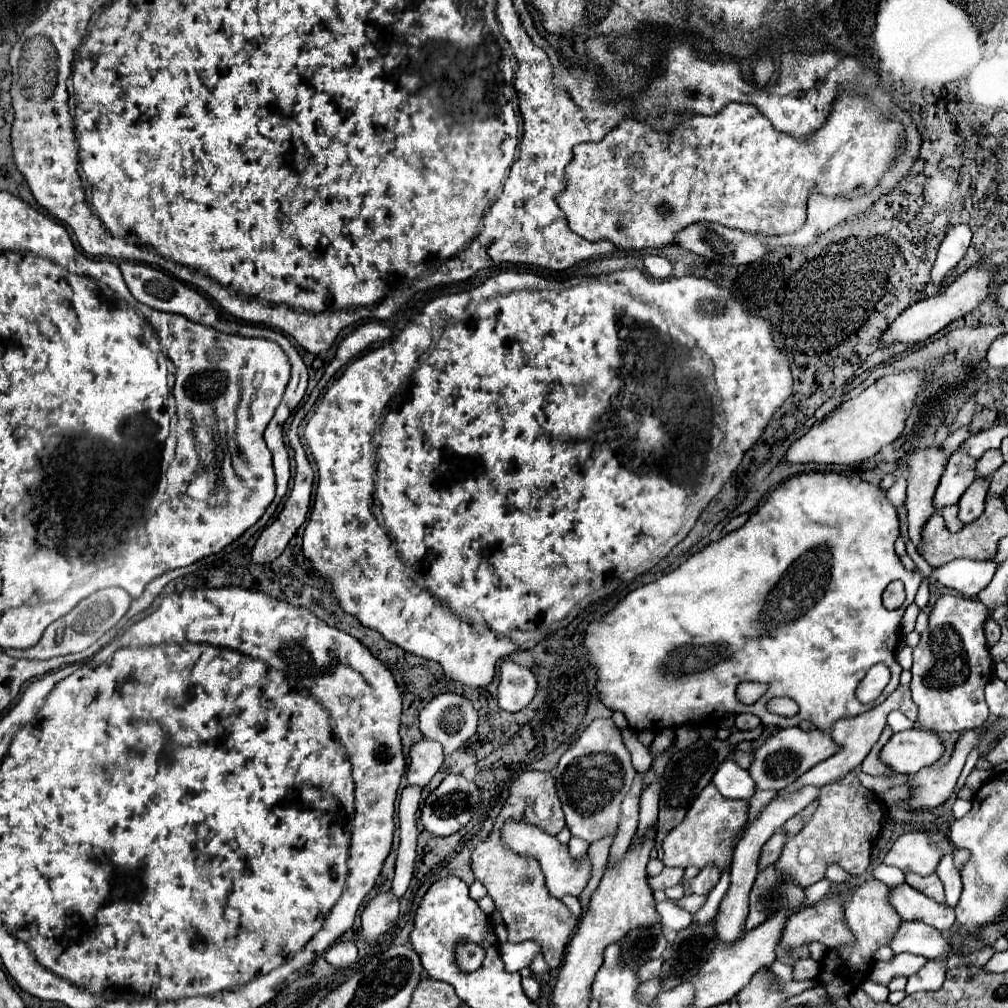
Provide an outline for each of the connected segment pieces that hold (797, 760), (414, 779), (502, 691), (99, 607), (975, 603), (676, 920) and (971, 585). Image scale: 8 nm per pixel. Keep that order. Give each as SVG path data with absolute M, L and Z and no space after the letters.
M788 727L780 729L776 735L768 737L756 751L754 761L748 767L750 777L756 783L756 791L780 791L794 783L802 773L806 773L816 763L828 759L838 751L836 743L830 739L828 733L822 733L818 729L802 731L800 727Z
M422 739L410 747L410 761L408 761L408 783L426 787L430 779L436 775L444 761L442 745Z
M504 661L500 665L500 683L498 683L498 705L504 711L516 713L524 709L536 693L536 677L530 669Z
M100 589L96 593L92 593L90 597L82 599L82 603L78 603L74 607L74 611L70 611L68 615L64 615L62 619L56 619L50 627L46 627L42 639L30 647L30 649L12 649L12 657L26 657L26 659L52 659L52 657L60 657L60 655L68 655L68 653L80 653L84 649L88 649L96 639L100 639L110 627L114 627L124 613L130 607L132 597L124 591L124 589Z
M942 595L930 613L928 629L914 647L912 701L918 705L918 725L932 731L966 731L978 729L988 719L984 701L984 685L992 679L992 657L986 647L982 625L988 609L978 599L960 599L958 595Z
M666 899L666 901L656 901L656 911L660 913L660 923L666 929L674 929L680 931L686 925L692 923L692 915L688 911L684 911L682 907L678 907L674 901Z
M954 559L950 563L944 563L944 567L936 567L932 579L940 581L940 585L948 589L956 589L966 597L976 597L990 583L994 571L994 561Z

